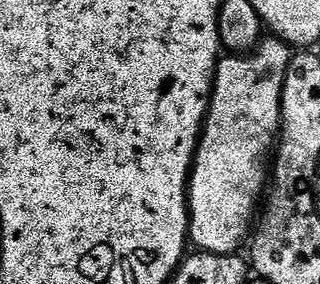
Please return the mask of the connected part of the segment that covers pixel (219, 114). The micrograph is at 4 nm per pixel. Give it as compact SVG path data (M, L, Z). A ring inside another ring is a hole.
M267 35L250 53L224 56L215 67L211 105L207 108L207 119L203 122L203 134L199 137L195 163L191 166L191 180L187 187L189 241L196 250L205 253L235 253L239 240L243 236L246 238L252 228L253 218L256 216L255 204L258 201L260 204L265 193L265 182L269 177L268 166L267 169L263 166L262 157L267 152L272 152L279 136L281 95L292 56L292 46L279 37Z

